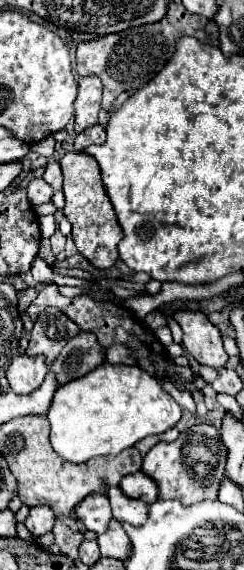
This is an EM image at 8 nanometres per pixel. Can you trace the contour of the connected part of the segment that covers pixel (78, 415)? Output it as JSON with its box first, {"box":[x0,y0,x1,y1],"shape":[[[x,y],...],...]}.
{"box":[47,363,181,463],"shape":[[[103,363],[99,369],[93,369],[87,373],[87,377],[79,377],[75,381],[69,381],[67,385],[61,385],[59,391],[53,397],[51,409],[47,413],[47,419],[51,423],[51,445],[59,457],[71,461],[71,463],[85,463],[91,457],[101,455],[117,455],[125,449],[131,449],[137,441],[159,435],[171,429],[181,419],[181,407],[173,401],[169,393],[165,393],[159,387],[159,381],[151,377],[147,371],[143,371],[139,365],[111,365]]]}

